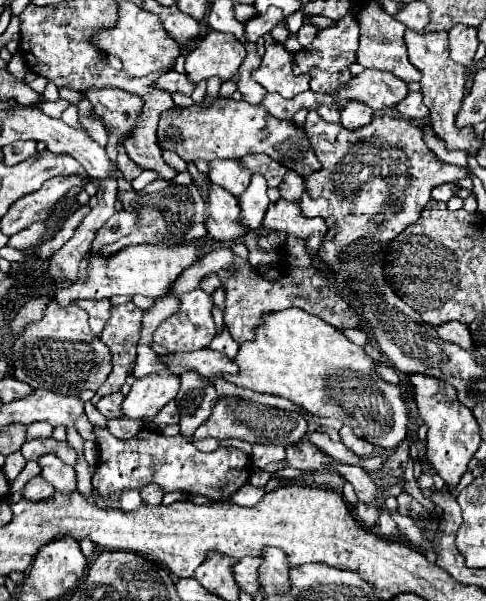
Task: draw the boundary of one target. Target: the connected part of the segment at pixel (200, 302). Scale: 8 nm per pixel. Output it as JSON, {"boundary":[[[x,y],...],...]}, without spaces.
{"boundary":[[[196,288],[178,298],[180,310],[156,328],[154,342],[168,348],[170,352],[192,352],[206,348],[210,338],[214,338],[216,334],[216,326],[210,312],[210,294]]]}

